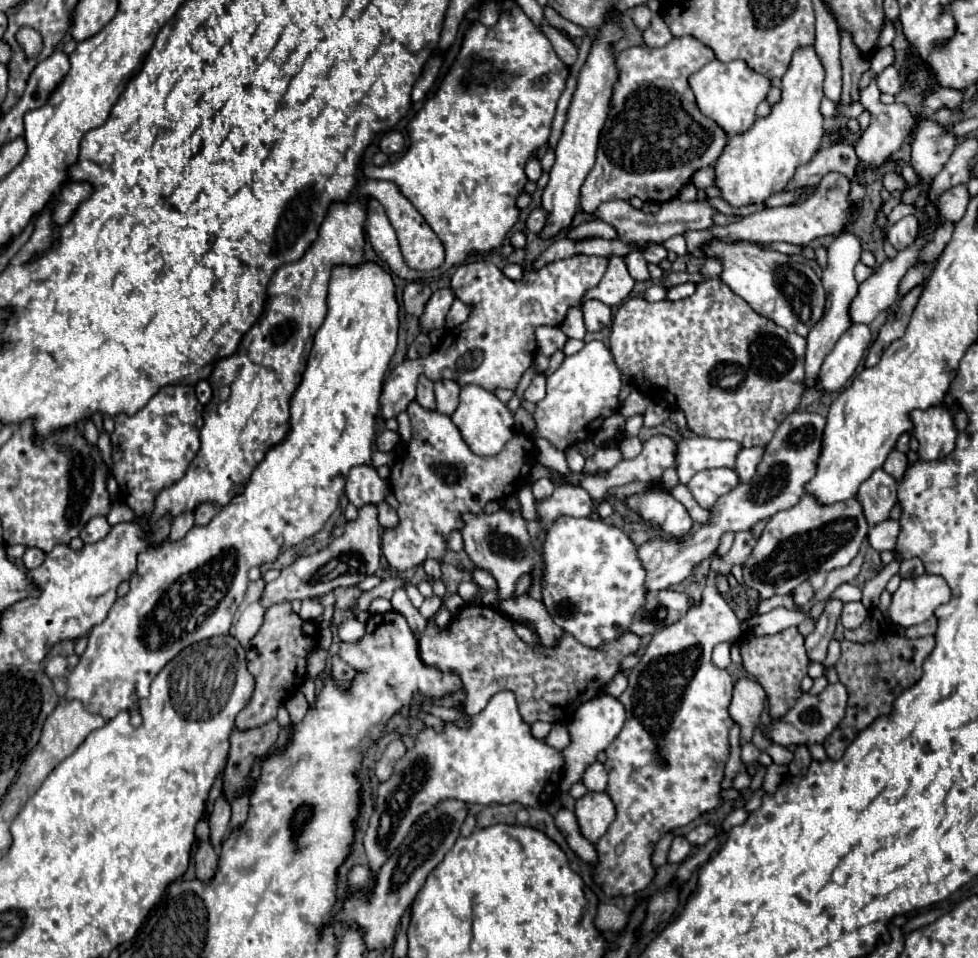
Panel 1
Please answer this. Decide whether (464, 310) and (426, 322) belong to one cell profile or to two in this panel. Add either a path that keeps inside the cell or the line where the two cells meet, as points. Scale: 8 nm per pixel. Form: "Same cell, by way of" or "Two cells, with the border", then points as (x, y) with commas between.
Two cells, with the border (446, 329), (445, 321), (447, 315), (449, 314), (450, 308), (452, 307), (453, 301), (455, 301), (456, 298)

